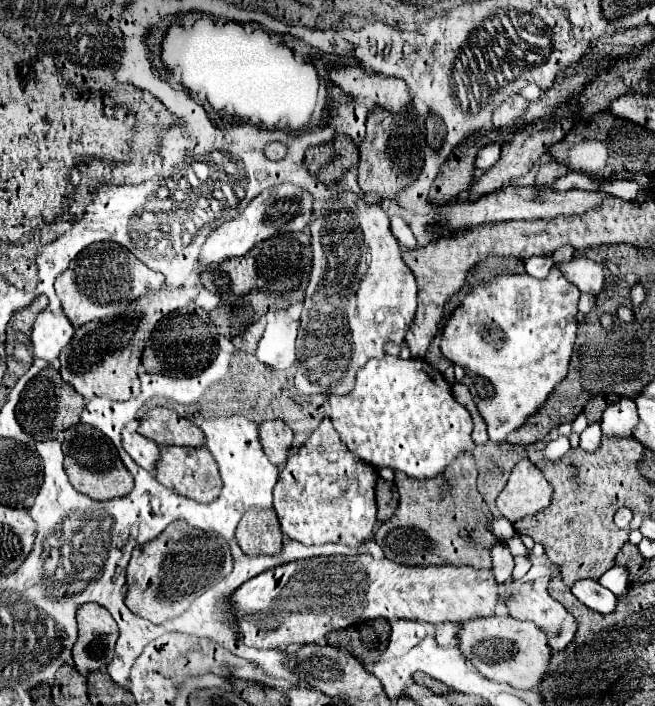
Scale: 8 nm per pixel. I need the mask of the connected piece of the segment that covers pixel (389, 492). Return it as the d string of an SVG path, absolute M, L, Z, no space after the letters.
M381 480L377 482L377 518L381 522L389 520L395 510L399 506L399 494L397 494L397 488L393 482L387 482L387 480Z

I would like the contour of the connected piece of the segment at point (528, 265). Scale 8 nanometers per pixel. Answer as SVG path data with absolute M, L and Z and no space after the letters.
M533 256L533 258L525 260L525 272L539 280L549 274L551 266L553 266L553 260L549 256Z

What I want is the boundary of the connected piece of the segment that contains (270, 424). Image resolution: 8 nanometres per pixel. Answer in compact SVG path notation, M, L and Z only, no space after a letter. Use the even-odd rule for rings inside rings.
M265 420L259 426L261 446L273 464L283 464L293 444L293 430L283 420Z

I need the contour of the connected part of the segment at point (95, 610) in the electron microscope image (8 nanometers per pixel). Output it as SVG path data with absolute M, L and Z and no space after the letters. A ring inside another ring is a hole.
M87 602L77 608L79 636L73 644L73 662L81 674L103 670L113 658L119 630L113 616L99 604Z

